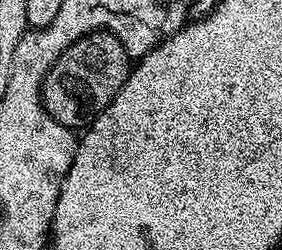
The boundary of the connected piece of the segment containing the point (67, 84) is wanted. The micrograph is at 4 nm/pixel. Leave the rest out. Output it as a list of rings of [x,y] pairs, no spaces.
[[[90,32],[77,38],[45,74],[43,105],[47,113],[61,126],[72,130],[86,129],[117,98],[121,86],[131,76],[133,58],[125,50],[121,38],[111,32]]]

